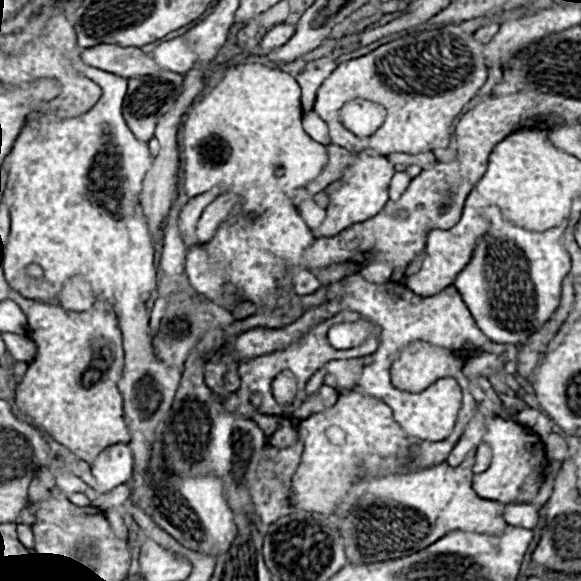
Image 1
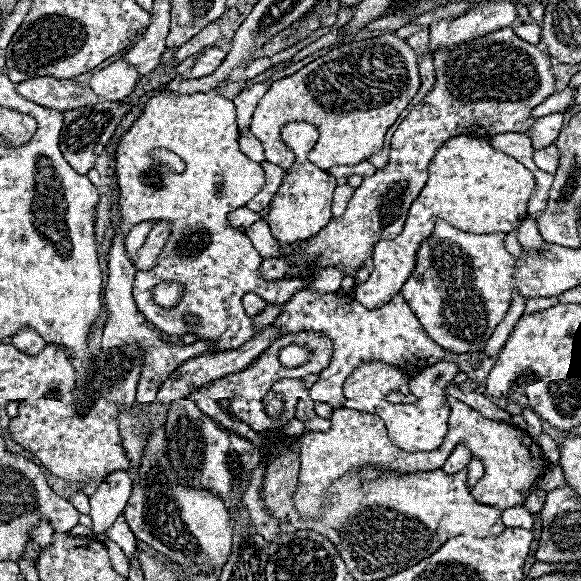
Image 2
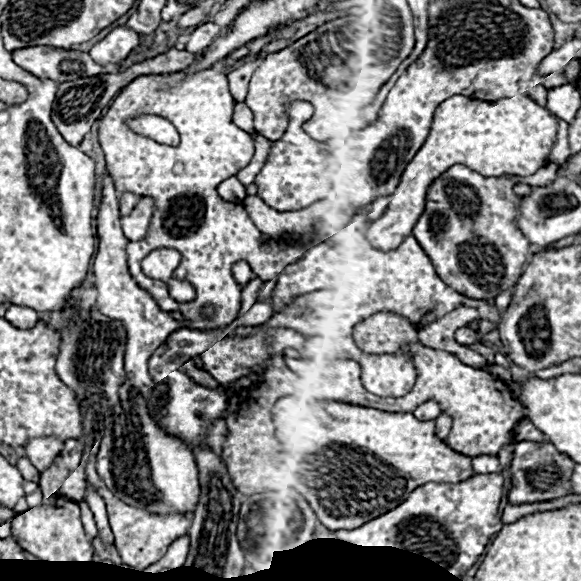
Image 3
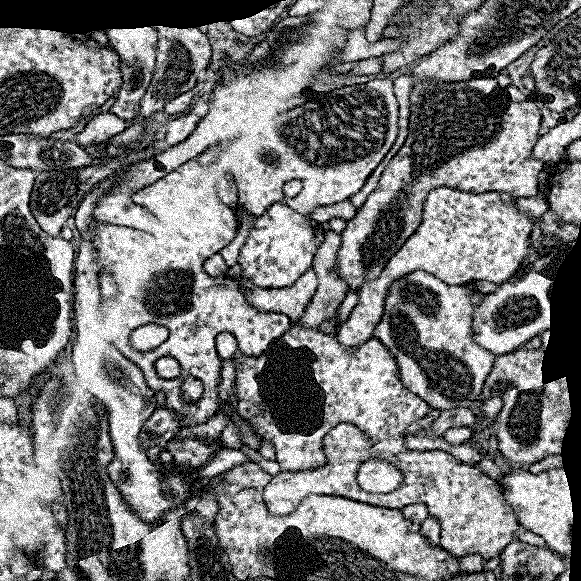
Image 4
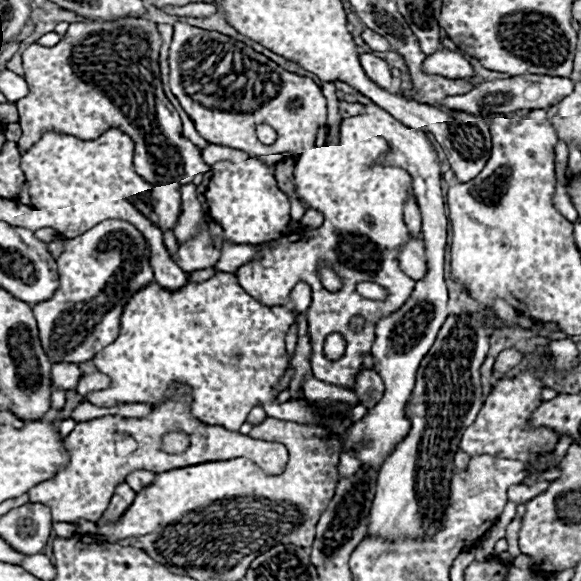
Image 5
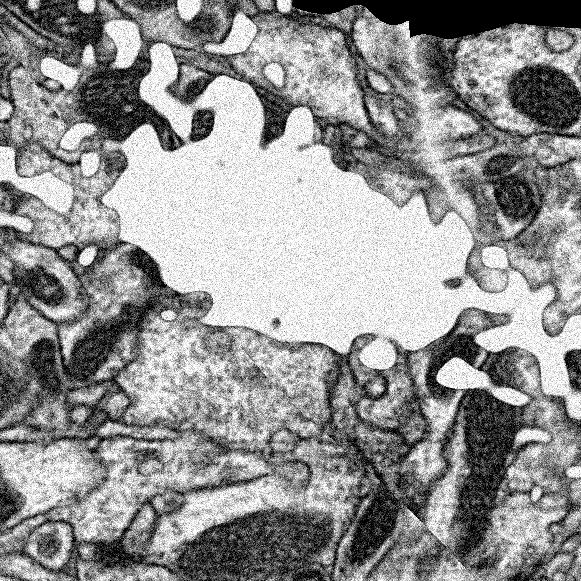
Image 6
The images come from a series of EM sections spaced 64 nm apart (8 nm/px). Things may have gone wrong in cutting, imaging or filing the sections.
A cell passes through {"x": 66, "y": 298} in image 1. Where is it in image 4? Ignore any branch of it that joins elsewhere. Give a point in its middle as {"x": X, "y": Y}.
{"x": 3, "y": 409}

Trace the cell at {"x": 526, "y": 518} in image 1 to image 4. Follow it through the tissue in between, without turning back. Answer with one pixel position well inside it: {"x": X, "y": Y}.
{"x": 471, "y": 564}

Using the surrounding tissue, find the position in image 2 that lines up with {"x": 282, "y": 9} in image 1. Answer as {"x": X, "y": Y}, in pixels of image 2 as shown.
{"x": 212, "y": 31}

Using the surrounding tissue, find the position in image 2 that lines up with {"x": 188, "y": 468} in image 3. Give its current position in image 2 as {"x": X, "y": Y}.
{"x": 217, "y": 512}

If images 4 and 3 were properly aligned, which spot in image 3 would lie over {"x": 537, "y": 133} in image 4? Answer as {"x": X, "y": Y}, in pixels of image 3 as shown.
{"x": 551, "y": 42}

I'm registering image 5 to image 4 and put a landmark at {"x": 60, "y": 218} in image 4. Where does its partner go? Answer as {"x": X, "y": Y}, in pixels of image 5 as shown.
{"x": 458, "y": 162}

